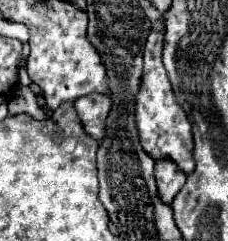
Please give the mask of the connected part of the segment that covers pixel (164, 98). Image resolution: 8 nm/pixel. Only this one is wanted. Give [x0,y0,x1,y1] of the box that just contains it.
[137,31,195,173]

